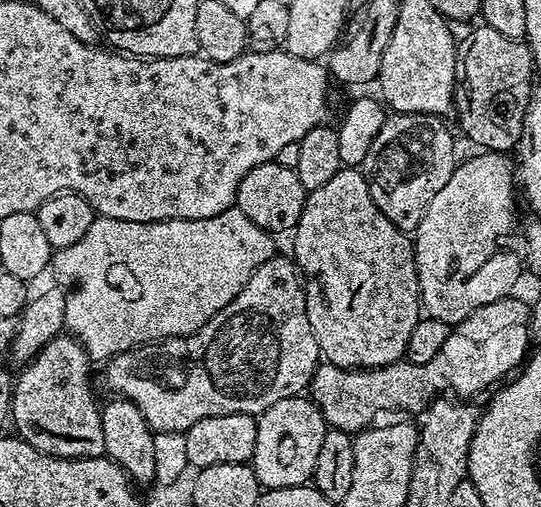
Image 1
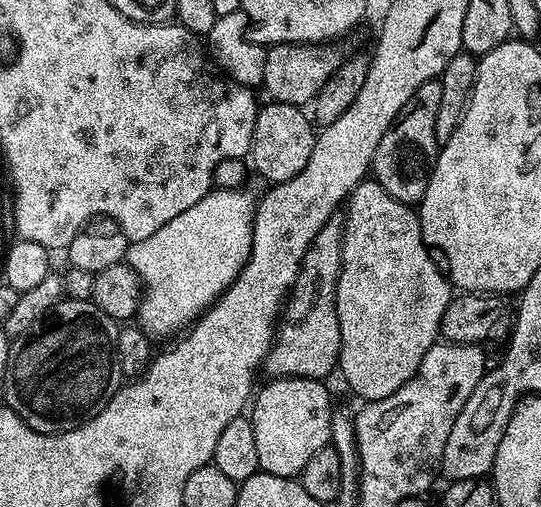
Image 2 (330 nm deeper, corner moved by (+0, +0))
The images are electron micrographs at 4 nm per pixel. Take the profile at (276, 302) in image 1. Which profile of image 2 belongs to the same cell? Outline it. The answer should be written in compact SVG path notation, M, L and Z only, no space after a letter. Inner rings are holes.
M333 218L318 230L318 238L306 250L298 278L286 297L282 319L274 332L272 349L264 359L263 371L272 378L301 376L324 380L340 358L340 327L336 313L336 287L342 270L344 225Z

